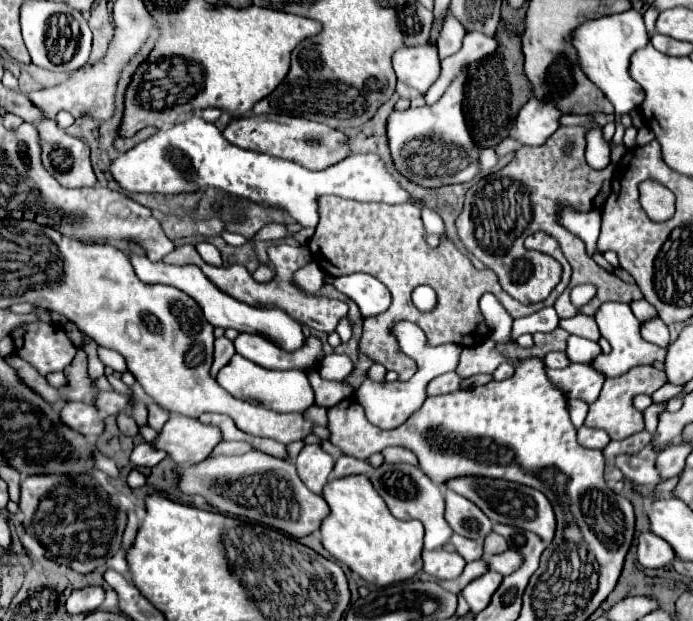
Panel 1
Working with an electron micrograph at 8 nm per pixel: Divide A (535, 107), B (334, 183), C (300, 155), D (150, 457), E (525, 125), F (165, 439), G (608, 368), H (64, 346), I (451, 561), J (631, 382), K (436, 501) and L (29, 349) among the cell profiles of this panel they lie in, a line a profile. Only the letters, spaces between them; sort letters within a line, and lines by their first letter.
A E
B
C
D
F
G
H L
I
J
K

